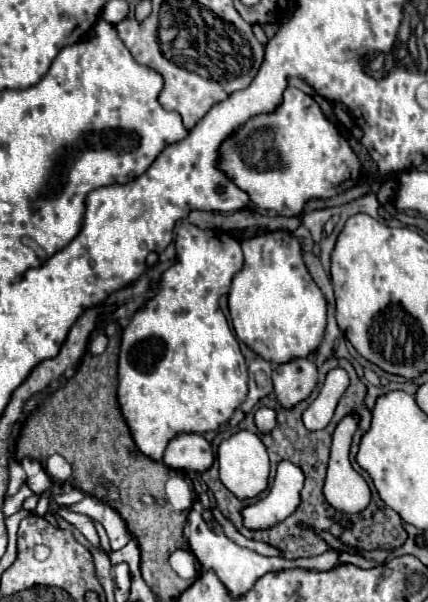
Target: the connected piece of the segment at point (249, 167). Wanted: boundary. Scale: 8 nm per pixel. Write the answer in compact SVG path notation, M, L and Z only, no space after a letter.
M287 87L285 93L283 93L281 105L279 105L275 111L271 111L271 113L261 113L261 115L253 115L247 123L243 123L233 135L229 135L229 137L221 143L221 147L219 147L219 159L217 159L217 169L223 171L241 191L245 191L255 207L265 209L265 211L273 211L273 213L277 213L277 215L289 215L289 217L293 217L293 215L299 215L299 213L301 213L303 205L305 205L309 199L329 199L329 197L335 197L335 195L341 193L341 191L345 191L347 187L355 187L355 185L357 185L357 177L361 175L361 161L359 161L359 157L353 153L353 149L349 147L347 139L345 139L345 137L337 131L337 127L327 119L327 115L325 115L323 109L319 107L319 103L315 103L315 99L313 99L311 95L307 95L307 93L303 93L301 89L297 89L297 87Z

